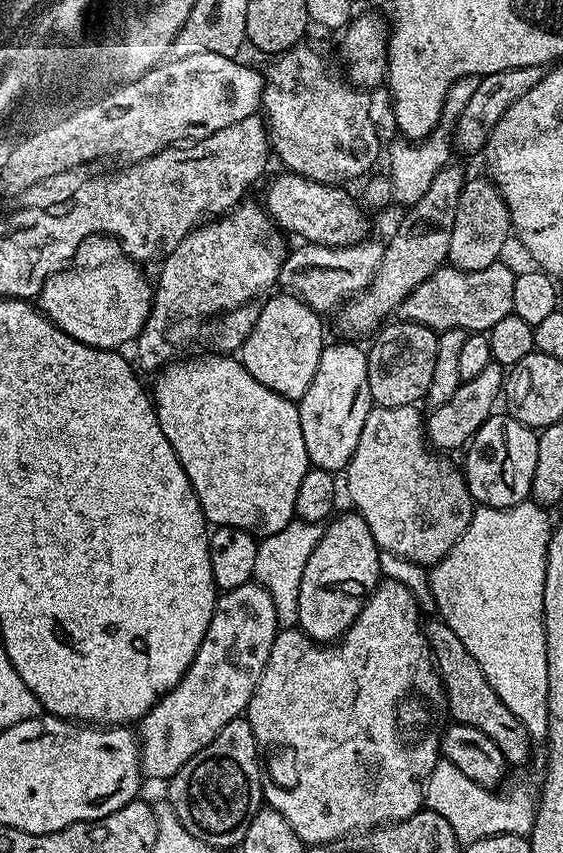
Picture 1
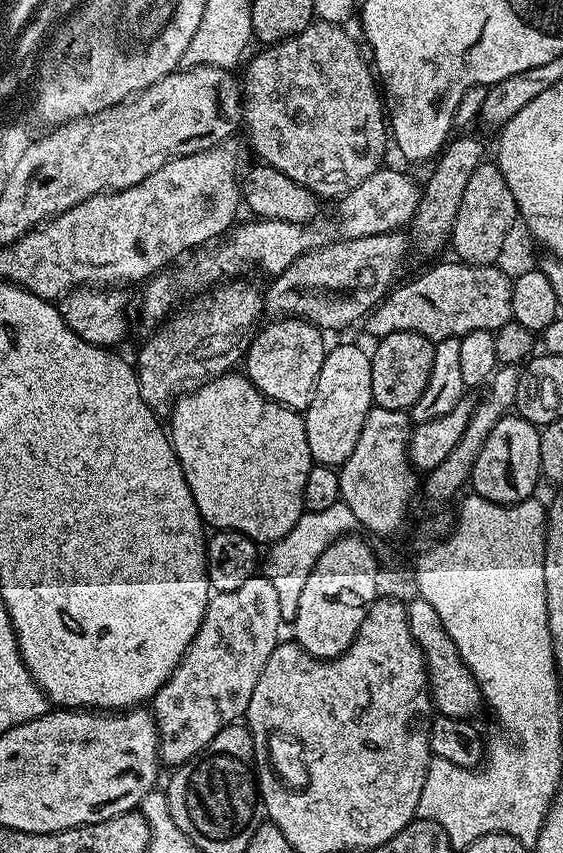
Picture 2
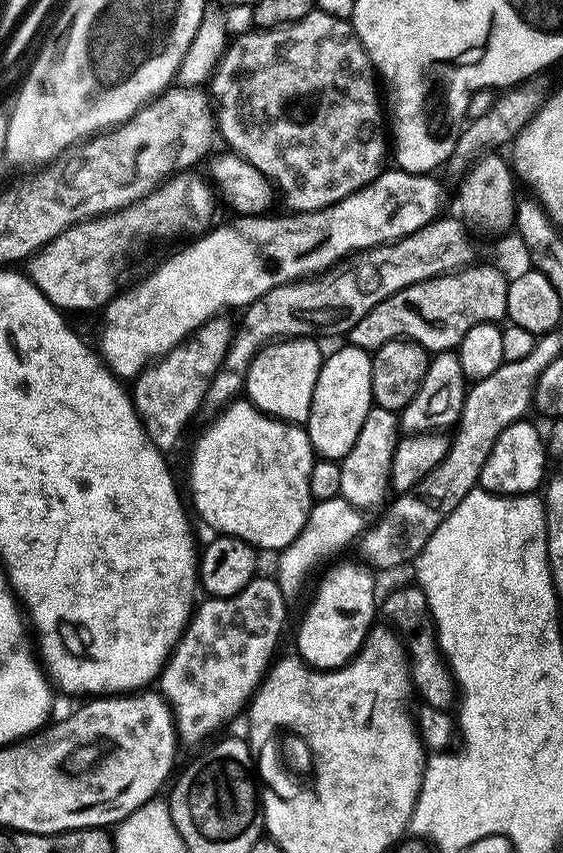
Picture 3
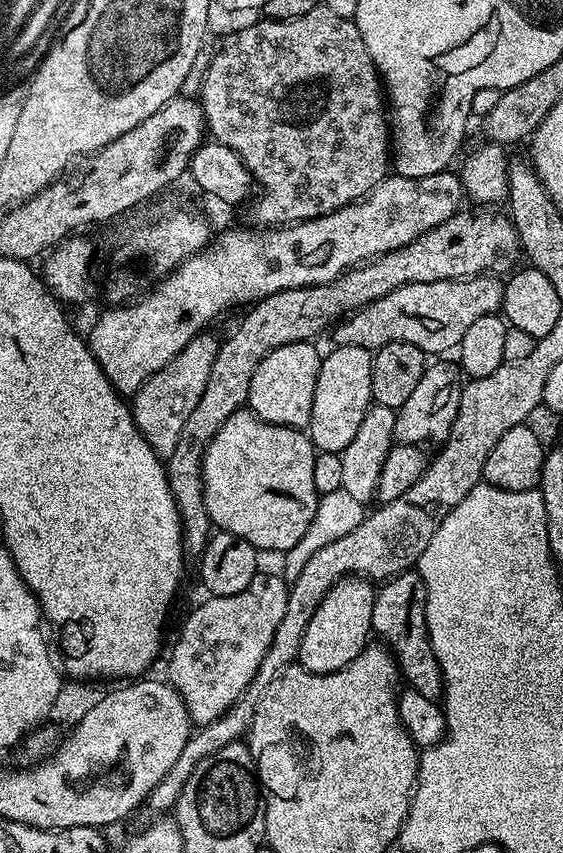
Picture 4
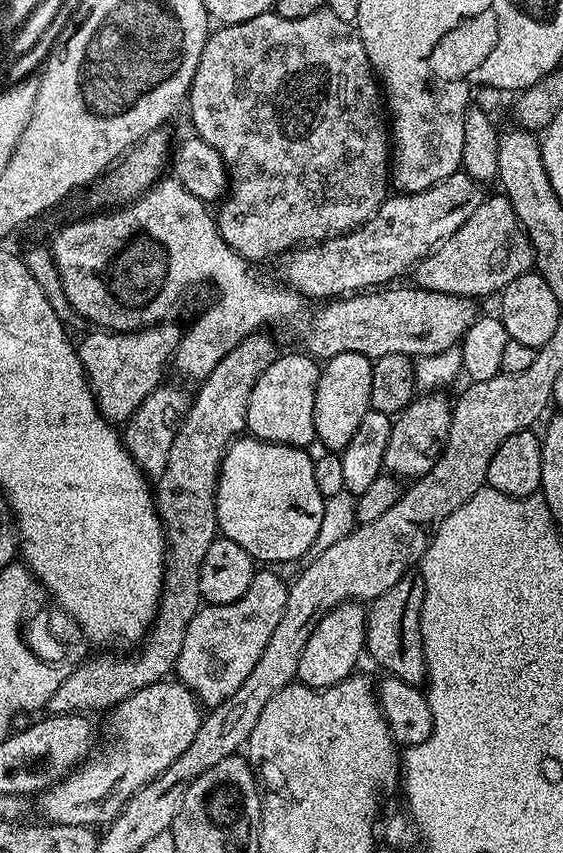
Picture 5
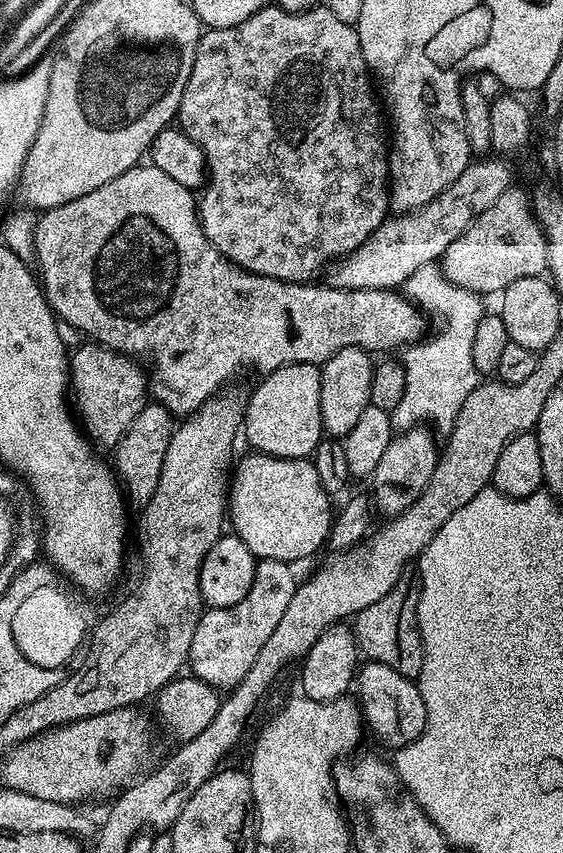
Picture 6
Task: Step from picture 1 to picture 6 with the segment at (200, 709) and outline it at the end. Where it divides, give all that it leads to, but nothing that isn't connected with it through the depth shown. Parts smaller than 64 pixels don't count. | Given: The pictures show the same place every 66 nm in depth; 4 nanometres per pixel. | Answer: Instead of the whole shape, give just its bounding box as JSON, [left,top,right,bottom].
[188,560,298,690]

